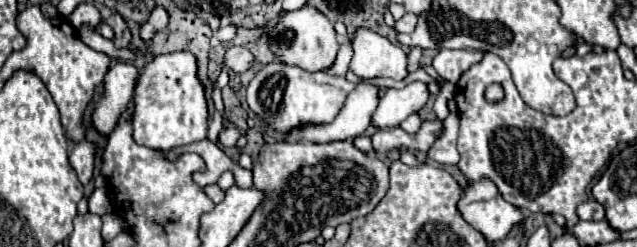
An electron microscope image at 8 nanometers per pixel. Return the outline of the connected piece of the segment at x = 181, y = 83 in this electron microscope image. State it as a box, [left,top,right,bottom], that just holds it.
[132,52,208,152]

